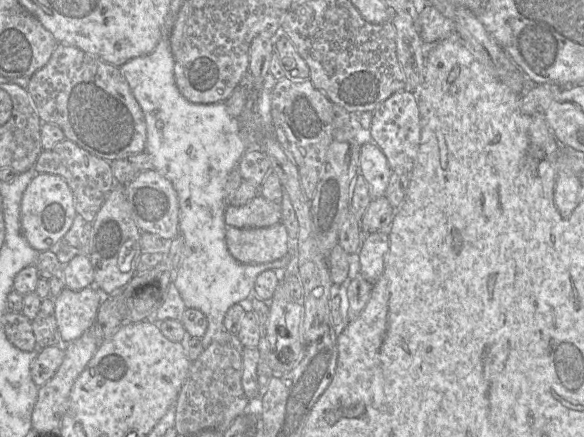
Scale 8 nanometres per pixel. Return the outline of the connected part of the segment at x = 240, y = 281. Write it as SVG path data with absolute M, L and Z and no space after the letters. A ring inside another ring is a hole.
M164 24L161 39L152 53L133 58L119 68L144 114L147 131L145 152L153 163L153 169L172 183L178 195L179 232L184 238L184 247L180 262L173 273L173 283L185 306L198 309L207 317L208 327L202 337L202 345L206 349L215 337L225 330L224 318L228 309L252 295L258 275L266 270L286 269L297 257L297 241L290 241L289 252L281 259L270 263L243 264L230 254L225 240L227 229L225 186L229 173L238 166L239 161L248 151L248 145L240 136L238 119L230 116L225 102L194 104L182 96L175 82L174 66L170 33L167 32Z

